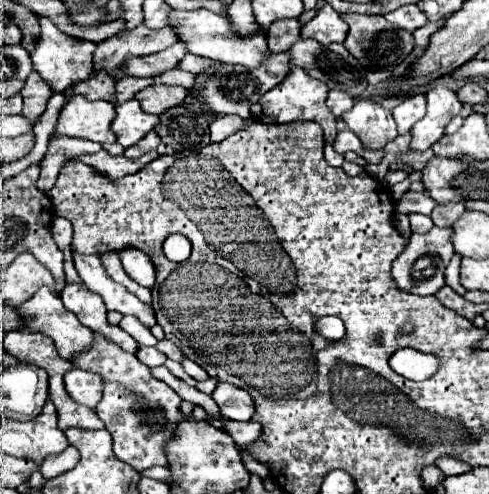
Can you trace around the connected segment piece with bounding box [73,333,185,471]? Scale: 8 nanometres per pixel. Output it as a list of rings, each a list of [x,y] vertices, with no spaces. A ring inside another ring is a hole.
[[[101,333],[93,335],[89,351],[73,355],[73,365],[93,371],[103,379],[103,399],[95,411],[113,437],[115,457],[137,471],[153,465],[169,465],[165,445],[173,439],[173,433],[185,419],[179,407],[181,397],[167,383],[155,379],[151,369],[145,367],[135,353],[123,351],[117,343]]]

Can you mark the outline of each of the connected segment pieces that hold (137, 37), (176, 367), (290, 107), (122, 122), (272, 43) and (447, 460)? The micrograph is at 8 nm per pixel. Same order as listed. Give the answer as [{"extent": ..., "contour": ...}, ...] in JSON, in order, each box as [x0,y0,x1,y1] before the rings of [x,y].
[{"extent":[95,23,177,77],"contour":[[[145,23],[137,25],[123,35],[113,35],[103,43],[97,43],[95,49],[95,69],[105,69],[113,77],[121,75],[121,59],[129,59],[129,55],[149,55],[157,53],[177,41],[177,31],[173,25],[163,29],[149,29]]]},{"extent":[165,361,197,387],"contour":[[[165,361],[165,367],[167,367],[175,377],[183,379],[187,385],[193,385],[193,387],[197,385],[197,381],[185,373],[185,369],[183,369],[183,365],[181,365],[181,363],[177,363],[177,361]]]},{"extent":[251,67,337,143],"contour":[[[291,67],[287,77],[273,87],[271,91],[267,91],[257,105],[251,107],[251,117],[255,121],[261,123],[289,123],[289,121],[297,121],[297,119],[307,119],[307,121],[315,121],[323,127],[325,133],[325,141],[331,143],[337,135],[337,127],[335,127],[335,115],[329,111],[329,107],[325,105],[327,99],[327,85],[309,77],[305,71],[301,71],[301,67]]]},{"extent":[111,99,159,149],"contour":[[[129,99],[127,103],[117,105],[115,109],[117,109],[117,115],[111,123],[111,129],[117,137],[117,143],[125,149],[135,145],[139,139],[143,139],[145,133],[149,133],[159,123],[157,115],[143,113],[137,99]]]},{"extent":[267,19,299,53],"contour":[[[277,19],[267,31],[267,45],[271,53],[287,51],[299,39],[299,19]]]},{"extent":[437,457,472,475],"contour":[[[441,457],[441,459],[437,461],[437,465],[441,467],[441,471],[443,471],[445,475],[457,475],[457,473],[465,473],[472,469],[467,463],[455,461],[455,459],[451,459],[451,457]]]}]

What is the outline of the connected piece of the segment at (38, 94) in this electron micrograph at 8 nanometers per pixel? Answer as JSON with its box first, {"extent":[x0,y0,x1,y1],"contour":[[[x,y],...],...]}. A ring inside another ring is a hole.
{"extent":[21,71,53,121],"contour":[[[31,71],[31,75],[25,81],[25,87],[21,91],[21,97],[25,101],[23,115],[37,121],[41,117],[41,113],[45,111],[45,105],[51,95],[53,95],[51,85],[45,83],[45,79],[41,75],[37,75],[37,71]]]}

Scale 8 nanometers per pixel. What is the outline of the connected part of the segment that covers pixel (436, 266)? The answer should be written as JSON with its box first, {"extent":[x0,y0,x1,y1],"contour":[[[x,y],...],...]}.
{"extent":[391,227,455,295],"contour":[[[433,227],[425,235],[413,233],[409,245],[405,247],[405,251],[393,261],[391,275],[393,275],[395,283],[397,283],[397,287],[401,287],[403,291],[413,291],[417,295],[433,295],[433,293],[437,293],[445,285],[443,271],[449,265],[453,253],[455,253],[453,245],[451,245],[451,235],[453,235],[451,227],[445,227],[445,229]]]}

